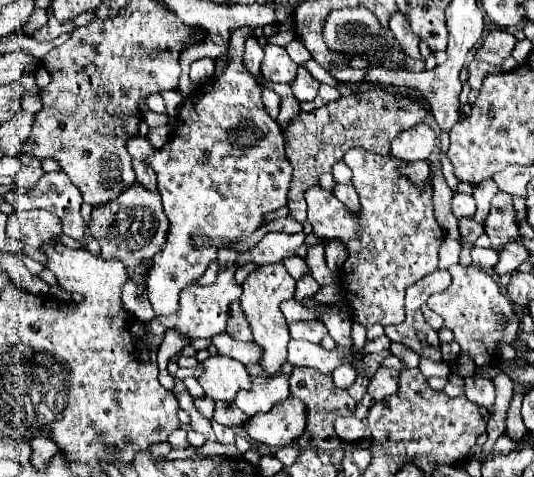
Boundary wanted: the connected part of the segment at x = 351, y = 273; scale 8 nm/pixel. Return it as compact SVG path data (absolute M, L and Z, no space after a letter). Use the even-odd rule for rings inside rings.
M354 147L344 155L344 163L352 171L352 183L360 197L360 211L348 211L332 191L310 187L310 191L306 191L308 221L316 235L338 239L348 251L340 269L340 287L352 321L364 327L374 323L384 327L398 325L406 319L406 287L438 269L438 249L444 233L434 217L432 195L416 189L406 177L402 177L396 171L402 161L390 155L382 157L362 147Z

